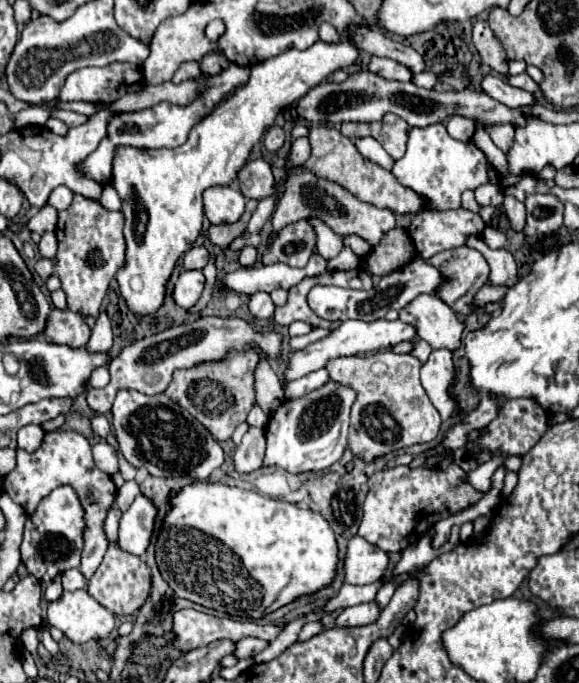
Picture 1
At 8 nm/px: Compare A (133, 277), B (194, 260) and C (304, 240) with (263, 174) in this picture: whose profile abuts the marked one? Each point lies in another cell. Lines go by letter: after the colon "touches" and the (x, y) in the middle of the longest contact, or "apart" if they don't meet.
A: touches (239, 171)
B: apart
C: apart

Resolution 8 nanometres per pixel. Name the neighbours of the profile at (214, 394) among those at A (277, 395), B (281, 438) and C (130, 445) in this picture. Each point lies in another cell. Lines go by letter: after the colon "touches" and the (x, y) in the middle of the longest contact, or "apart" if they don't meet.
A: touches (254, 380)
B: apart
C: touches (193, 416)

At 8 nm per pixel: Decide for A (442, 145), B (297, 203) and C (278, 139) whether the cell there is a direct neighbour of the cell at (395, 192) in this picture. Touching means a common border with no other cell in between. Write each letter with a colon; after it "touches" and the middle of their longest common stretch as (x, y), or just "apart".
A: touches (410, 188)
B: touches (348, 190)
C: apart

